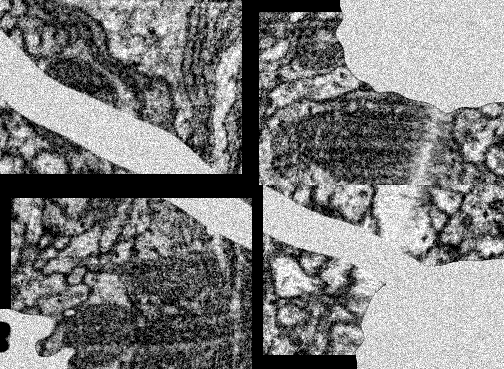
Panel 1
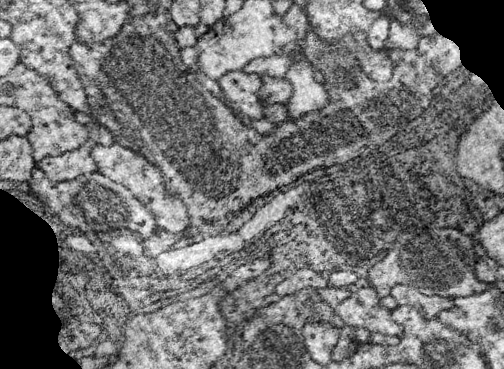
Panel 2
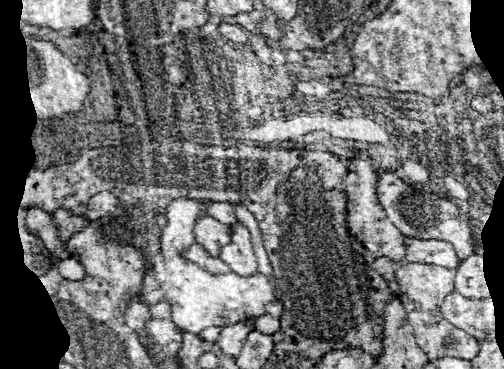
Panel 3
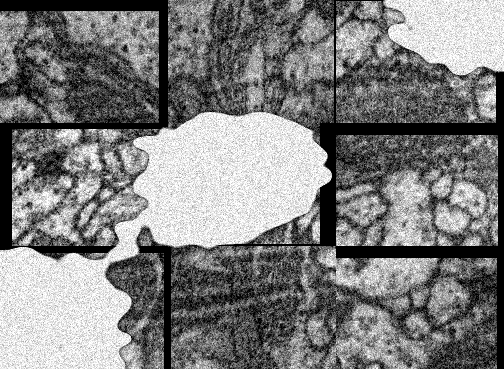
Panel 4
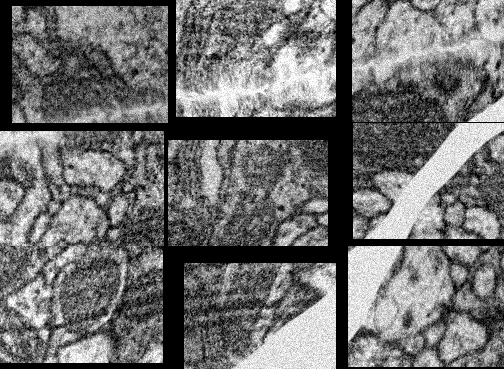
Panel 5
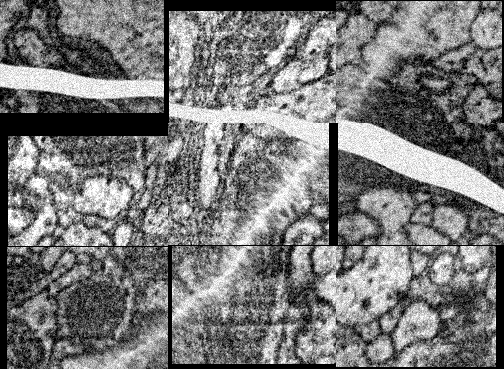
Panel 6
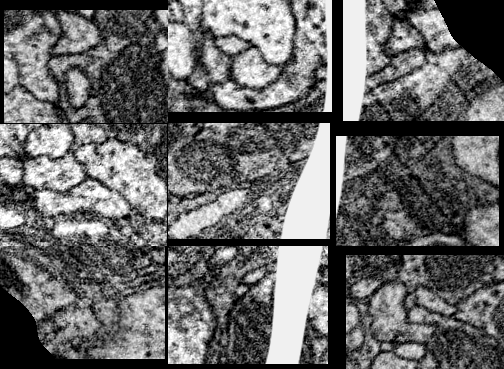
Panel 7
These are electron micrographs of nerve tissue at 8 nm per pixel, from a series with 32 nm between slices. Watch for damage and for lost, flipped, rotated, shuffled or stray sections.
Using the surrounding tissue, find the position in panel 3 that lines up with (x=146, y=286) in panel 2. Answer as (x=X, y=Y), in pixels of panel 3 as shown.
(x=412, y=120)

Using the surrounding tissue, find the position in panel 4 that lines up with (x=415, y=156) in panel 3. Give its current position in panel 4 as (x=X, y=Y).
(x=277, y=4)

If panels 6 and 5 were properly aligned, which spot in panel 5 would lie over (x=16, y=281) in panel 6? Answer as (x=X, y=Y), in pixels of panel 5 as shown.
(x=12, y=264)

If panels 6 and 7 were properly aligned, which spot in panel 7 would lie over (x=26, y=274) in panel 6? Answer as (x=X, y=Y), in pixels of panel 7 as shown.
(x=449, y=342)

